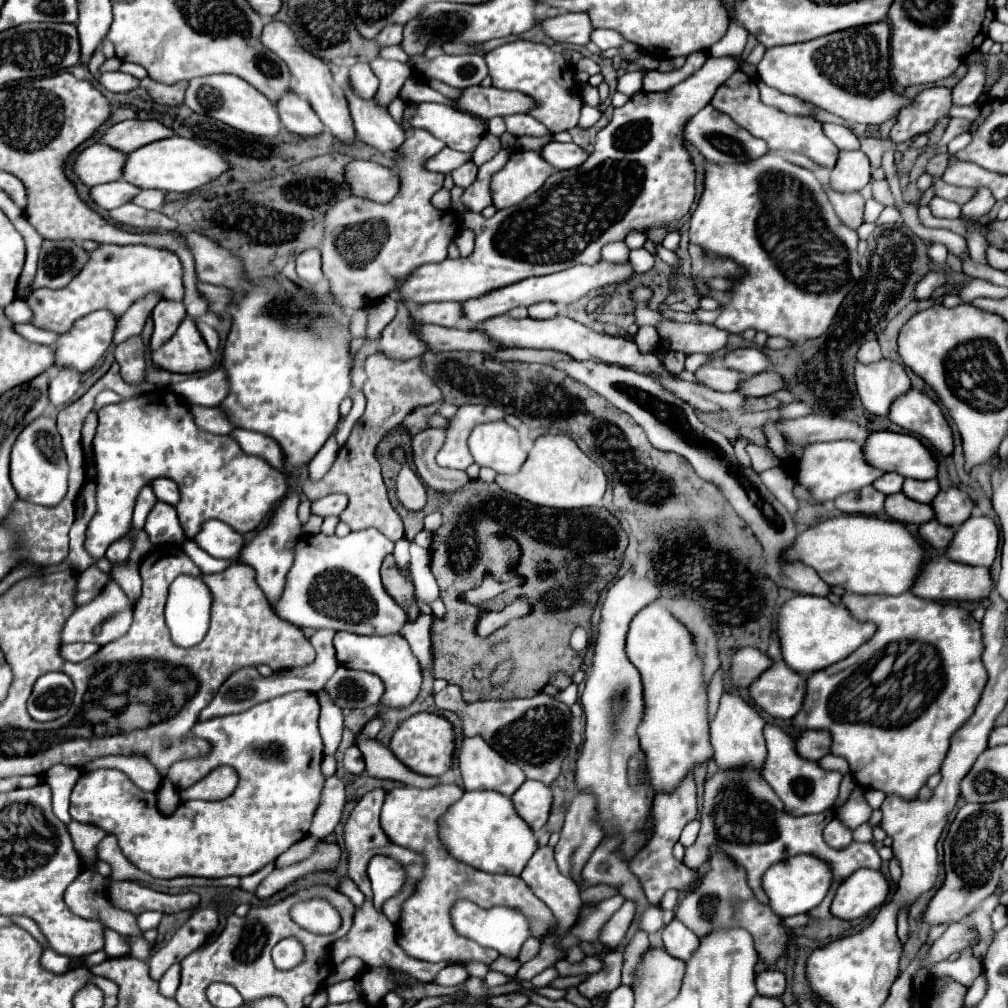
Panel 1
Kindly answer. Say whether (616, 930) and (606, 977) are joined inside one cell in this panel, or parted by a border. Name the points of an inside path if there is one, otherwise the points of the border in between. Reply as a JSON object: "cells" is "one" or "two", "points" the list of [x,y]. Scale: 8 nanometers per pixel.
{"cells":"two","points":[[608,949],[614,950],[619,944],[624,942],[631,924],[635,920]]}

